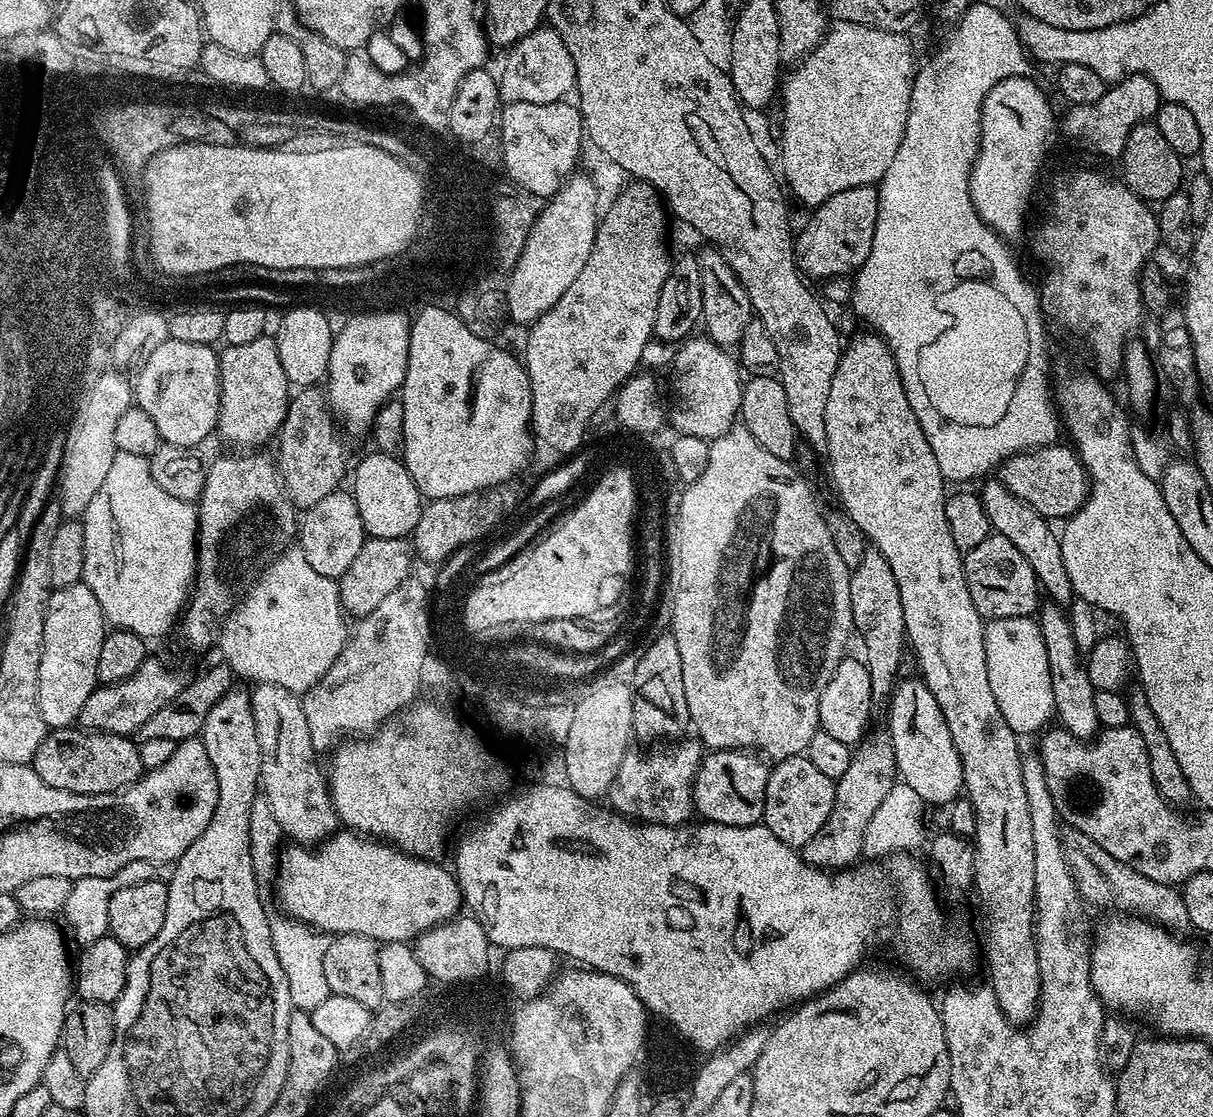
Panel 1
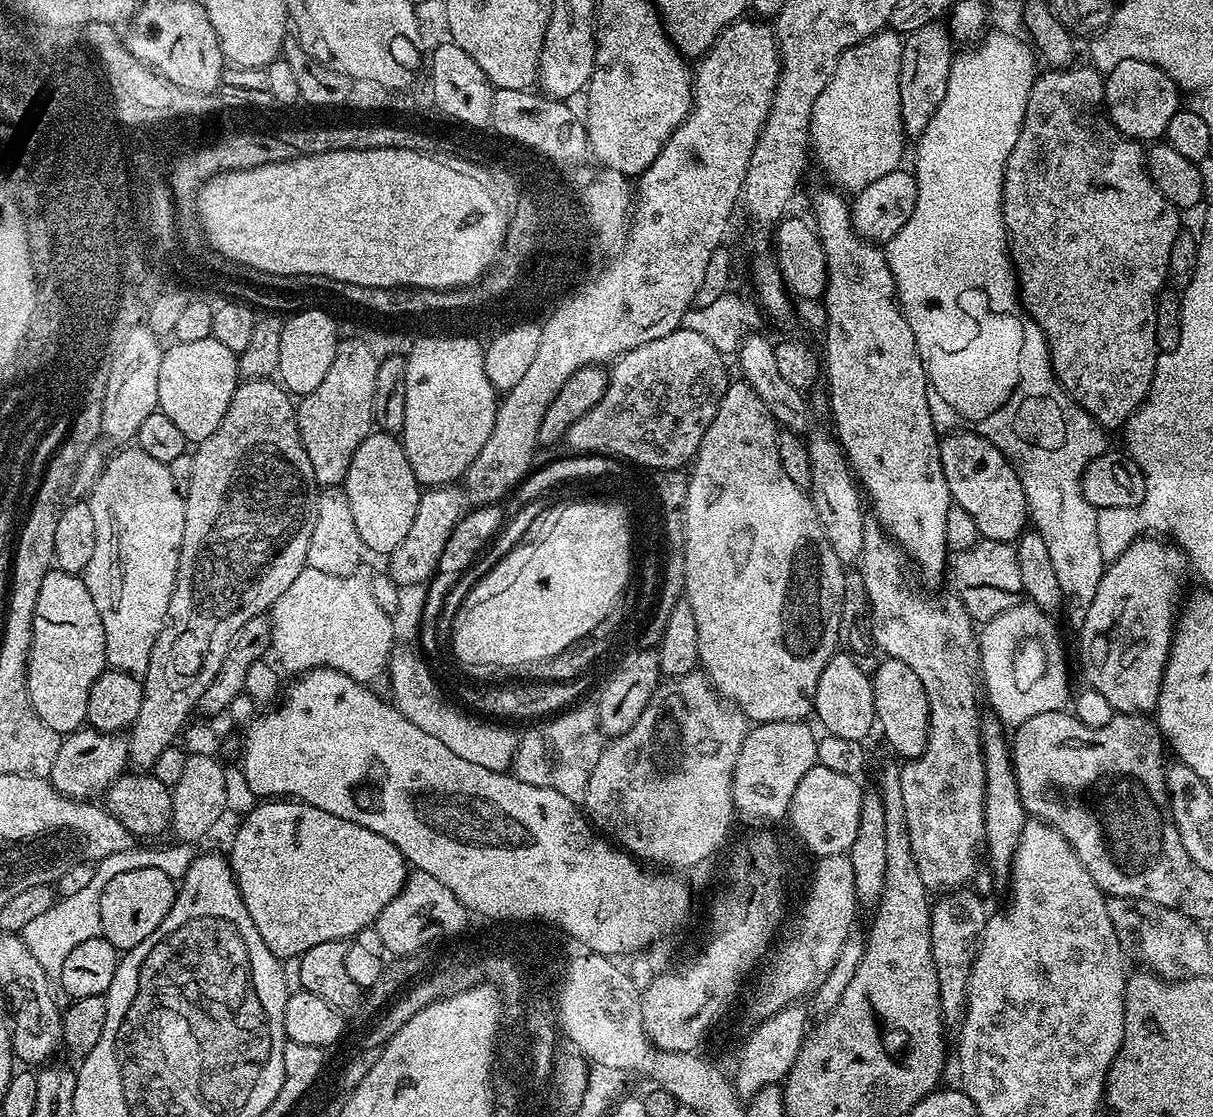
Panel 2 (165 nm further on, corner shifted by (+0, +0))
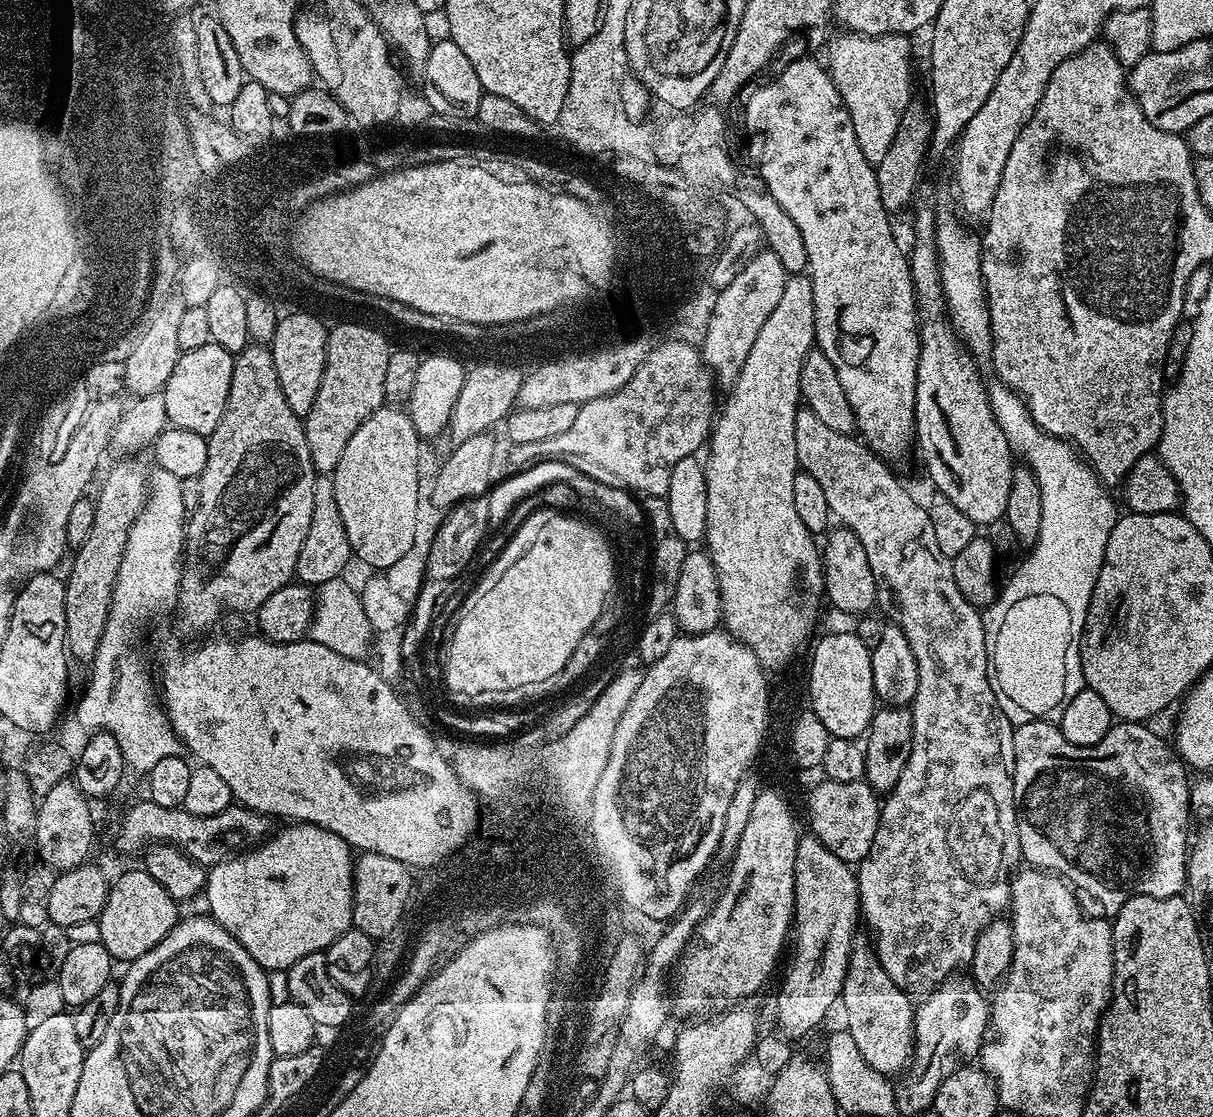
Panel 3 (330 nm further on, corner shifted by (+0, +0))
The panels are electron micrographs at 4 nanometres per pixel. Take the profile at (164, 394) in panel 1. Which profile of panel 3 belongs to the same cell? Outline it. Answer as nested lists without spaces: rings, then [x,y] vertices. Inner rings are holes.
[[[210,343],[198,346],[198,350],[181,352],[174,366],[174,374],[164,384],[167,423],[173,428],[194,430],[194,434],[211,436],[212,431],[222,422],[226,410],[226,398],[230,394],[233,353],[222,350],[222,346]]]

